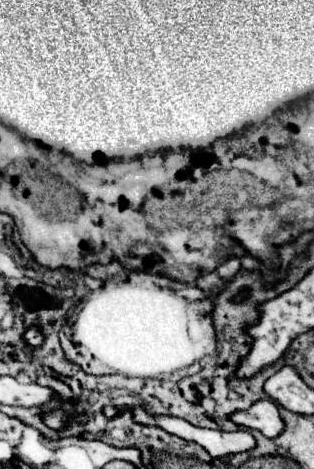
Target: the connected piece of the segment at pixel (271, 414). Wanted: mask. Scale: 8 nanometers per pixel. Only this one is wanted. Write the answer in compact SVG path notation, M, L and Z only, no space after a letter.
M261 399L253 403L247 411L233 413L231 419L247 429L261 431L265 437L271 437L271 439L281 435L285 429L285 421L279 415L279 407L269 399Z

